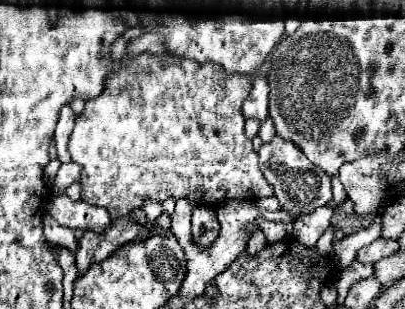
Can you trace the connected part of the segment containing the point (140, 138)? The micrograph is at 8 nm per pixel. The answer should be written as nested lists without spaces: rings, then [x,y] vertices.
[[[139,55],[127,61],[111,63],[105,91],[89,99],[85,109],[75,119],[69,141],[69,153],[83,167],[81,187],[83,201],[105,207],[113,219],[127,215],[143,205],[145,199],[163,201],[167,197],[187,197],[195,205],[217,207],[225,199],[259,201],[273,197],[273,187],[267,183],[257,165],[257,153],[251,139],[245,135],[243,101],[251,93],[251,77],[243,73],[227,73],[215,63],[195,63],[181,59],[177,63],[159,61],[155,55]]]

